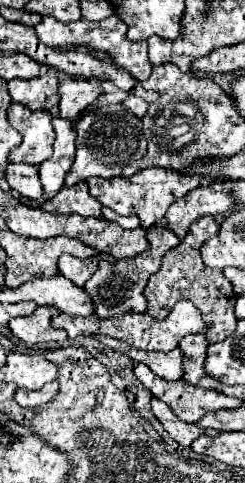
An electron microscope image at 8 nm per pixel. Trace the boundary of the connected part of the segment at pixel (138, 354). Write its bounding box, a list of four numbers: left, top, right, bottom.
[96,335,183,381]

